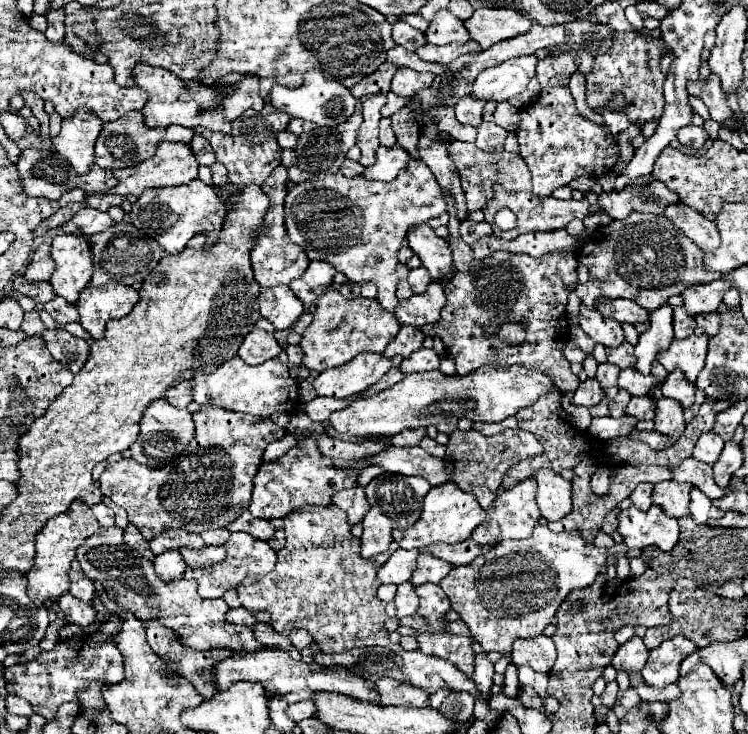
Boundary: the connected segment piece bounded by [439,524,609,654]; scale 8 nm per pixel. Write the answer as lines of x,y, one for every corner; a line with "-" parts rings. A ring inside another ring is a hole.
537,524
531,538
501,540
471,564
453,568
439,586
485,652
509,654
517,638
543,634
567,594
591,586
605,570
607,558
609,550
583,542
577,530
557,534

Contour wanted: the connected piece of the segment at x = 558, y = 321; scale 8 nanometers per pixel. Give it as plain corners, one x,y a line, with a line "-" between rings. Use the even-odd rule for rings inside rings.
557,250
541,258
513,252
493,252
483,260
473,260
467,272
457,270
455,276
443,286
447,304
441,320
425,324
423,332
431,338
439,336
443,340
459,376
465,376
485,364
517,364
547,374
561,392
575,390
579,386
579,378
571,372
563,348
569,340
565,306
569,286
577,282
577,266
579,262
573,250
-
501,322
525,322
525,340
521,344
507,344
499,338
484,337
485,333
494,332
495,326

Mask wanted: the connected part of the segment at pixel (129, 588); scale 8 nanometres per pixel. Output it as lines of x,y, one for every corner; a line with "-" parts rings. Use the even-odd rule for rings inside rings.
117,526
99,528
93,536
89,536
85,544
79,548
77,560
81,562
81,568
87,574
87,578
93,582
101,582
109,596
121,608
133,612
139,620
159,620
161,626
177,634
183,646
191,646
195,650
229,648
235,654
259,652
263,648
255,640
253,628
227,624
225,620
227,604
221,598
219,600
201,598
197,592
197,584
193,580
177,580
173,584
161,582
161,578
157,578
153,570
153,564
123,542
123,530

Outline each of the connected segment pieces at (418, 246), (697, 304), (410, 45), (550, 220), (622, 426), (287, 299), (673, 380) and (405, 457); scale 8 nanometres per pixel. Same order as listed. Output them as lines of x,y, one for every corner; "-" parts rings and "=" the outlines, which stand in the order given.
427,224
413,226
413,230
409,230
407,234
407,242
435,282
441,282
443,276
451,272
453,258
449,254
449,242
435,236
433,228
429,228
=
715,280
711,284
699,284
699,286
691,286
689,290
685,290
681,296
685,300
683,308
687,310
689,316
697,316
697,314
705,314
705,312
715,312
723,300
723,294
729,290
729,282
727,280
=
401,20
393,24
393,40
395,40
397,44
405,46
407,50
417,50
417,48
421,48
423,44
427,44
425,34
423,34
421,30
417,30
417,28
401,22
=
493,186
493,200
487,204
487,208
483,210
483,214
485,214
485,220
491,224
491,226
495,226
495,214
497,214
497,210
501,210
501,208
509,208
515,216
517,216
517,226
513,228
513,230
509,230
509,232
503,232
503,230
499,230
499,228
493,228
493,232
497,234
497,236
501,236
501,238
507,238
507,240
511,240
511,238
517,238
519,234
525,234
525,232
547,232
547,230
561,230
561,228
565,228
571,220
575,220
575,218
579,218
579,220
583,220
583,218
587,218
589,216
589,202
587,202
587,198
583,198
581,202
577,202
577,200
555,200
553,196
547,196
547,198
541,198
541,196
535,196
533,192
517,192
517,194
507,194
507,190
503,190
503,186
=
627,414
621,418
611,418
611,416
593,418
589,432
591,432
591,436
595,436
599,440
611,440
617,436
629,436
635,430
637,422
639,422
637,418
627,416
=
289,286
261,288
259,308
261,316
267,318
275,326
275,330
291,328
305,312
305,304
293,294
=
673,370
667,376
667,380
661,388
661,394
679,400
683,404
683,408
691,408
691,404
695,402
695,384
691,384
681,370
=
391,446
389,450
373,456
375,466
383,466
387,472
403,474
403,476
421,476
431,486
441,486
447,480
445,462
441,458
429,456
423,448
397,448

